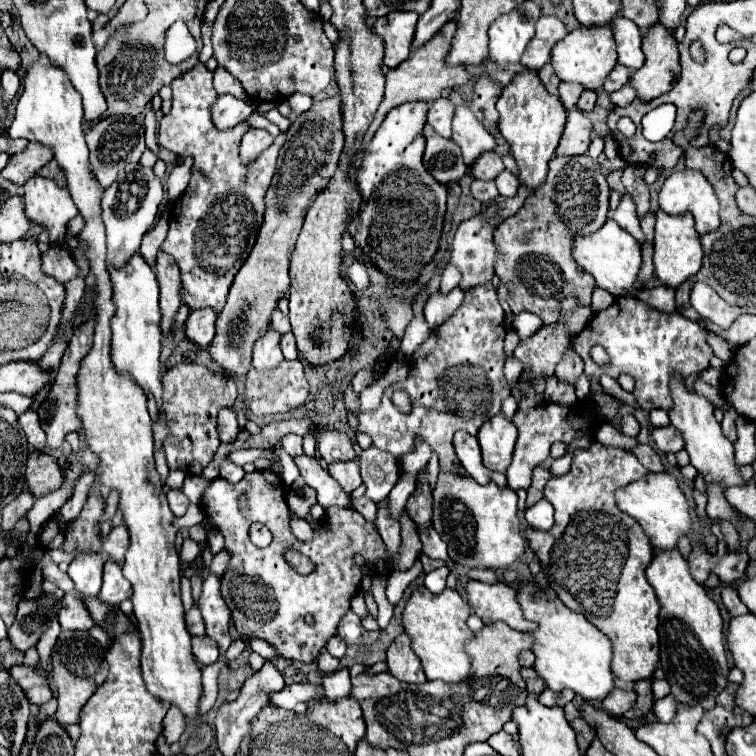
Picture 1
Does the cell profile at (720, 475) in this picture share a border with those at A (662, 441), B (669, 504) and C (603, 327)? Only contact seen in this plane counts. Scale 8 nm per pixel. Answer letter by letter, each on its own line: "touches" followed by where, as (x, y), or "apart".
A: touches (680, 433)
B: apart
C: touches (670, 389)

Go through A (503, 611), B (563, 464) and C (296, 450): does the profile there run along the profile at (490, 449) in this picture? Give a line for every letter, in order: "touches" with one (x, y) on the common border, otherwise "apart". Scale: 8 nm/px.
A: apart
B: apart
C: apart

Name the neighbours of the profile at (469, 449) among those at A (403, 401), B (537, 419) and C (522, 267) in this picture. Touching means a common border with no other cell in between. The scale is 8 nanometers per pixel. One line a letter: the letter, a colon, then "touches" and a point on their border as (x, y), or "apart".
A: apart
B: touches (506, 479)
C: apart

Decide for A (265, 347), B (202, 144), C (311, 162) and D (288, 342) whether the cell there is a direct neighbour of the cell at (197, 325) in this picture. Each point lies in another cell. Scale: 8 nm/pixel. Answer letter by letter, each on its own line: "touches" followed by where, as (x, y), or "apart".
A: apart
B: touches (206, 307)
C: touches (214, 329)
D: apart

